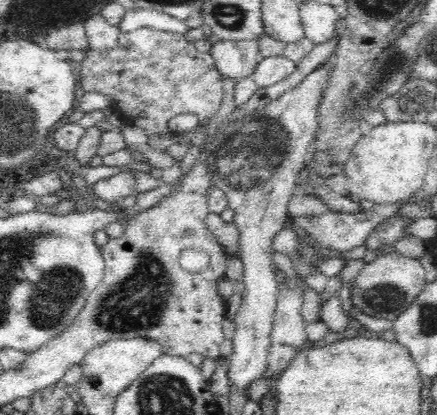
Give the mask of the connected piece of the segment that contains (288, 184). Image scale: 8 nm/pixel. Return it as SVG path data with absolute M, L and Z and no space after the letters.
M326 59L326 63L315 68L302 83L286 91L276 101L256 109L252 115L248 115L246 121L230 123L226 129L219 131L223 139L209 145L207 165L212 175L212 185L225 193L228 207L234 211L233 222L239 231L236 255L244 266L245 290L233 319L233 353L227 358L230 385L245 395L248 395L248 387L254 381L263 379L268 369L279 283L274 272L272 239L278 231L284 229L288 218L288 202L307 158L314 151L312 143L317 130L318 106L332 65L333 59Z

